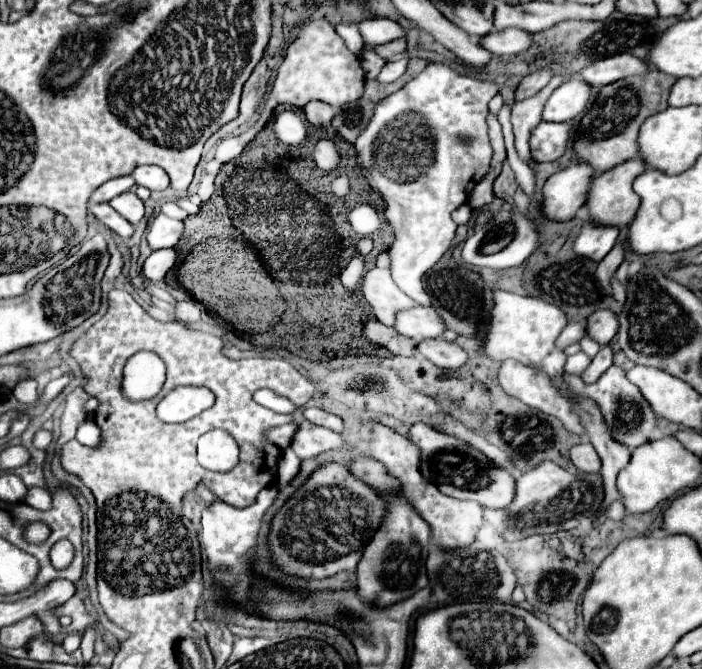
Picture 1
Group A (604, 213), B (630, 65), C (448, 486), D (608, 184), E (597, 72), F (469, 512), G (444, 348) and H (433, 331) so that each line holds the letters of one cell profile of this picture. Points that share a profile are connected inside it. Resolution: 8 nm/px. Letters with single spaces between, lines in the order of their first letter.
A D
B E
C
F
G
H

